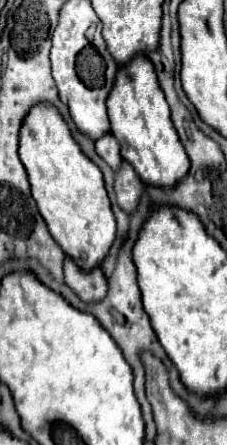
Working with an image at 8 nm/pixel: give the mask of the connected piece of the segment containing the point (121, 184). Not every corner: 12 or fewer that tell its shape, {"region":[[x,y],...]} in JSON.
{"region":[[122,159],[114,173],[118,205],[132,213],[142,181]]}

